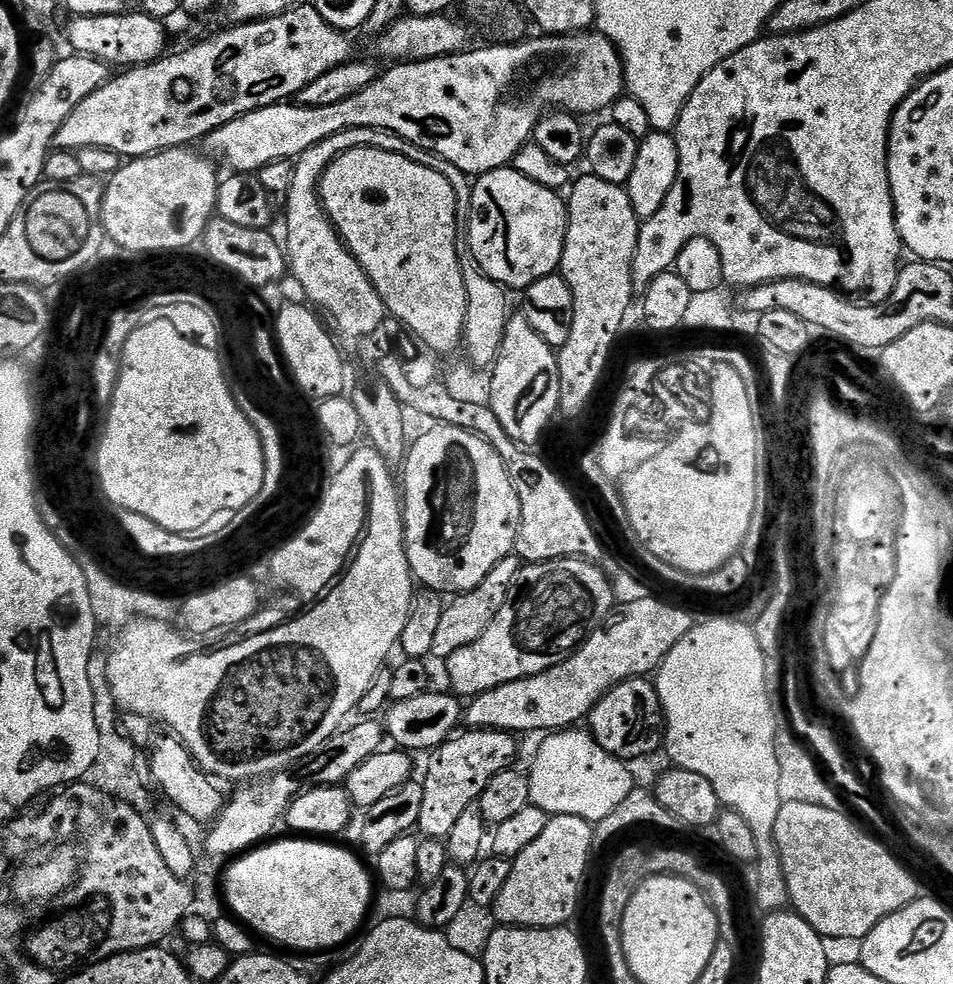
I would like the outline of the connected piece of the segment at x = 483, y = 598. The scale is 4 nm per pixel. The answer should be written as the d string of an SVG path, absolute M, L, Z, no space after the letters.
M515 554L502 558L494 566L494 570L490 570L490 574L486 574L484 581L474 590L453 595L445 603L438 631L434 634L432 656L435 659L447 662L450 654L454 654L458 650L462 650L462 646L470 646L474 642L478 642L478 638L482 638L486 626L490 626L490 622L494 622L498 610L502 610L502 602L506 602L510 582L514 582L514 574L518 574L521 566L522 561Z

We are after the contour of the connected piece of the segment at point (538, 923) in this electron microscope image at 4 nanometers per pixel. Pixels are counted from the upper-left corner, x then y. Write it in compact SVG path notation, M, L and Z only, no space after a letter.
M554 816L549 819L546 830L536 841L530 842L522 854L512 860L510 878L502 894L498 894L494 913L501 925L513 928L559 928L569 923L568 919L576 912L580 904L580 887L584 884L584 875L588 872L588 855L594 852L592 834L594 828L589 821L577 816Z

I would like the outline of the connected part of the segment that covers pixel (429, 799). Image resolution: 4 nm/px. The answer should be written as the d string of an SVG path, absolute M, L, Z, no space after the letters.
M481 728L461 731L431 749L426 756L428 765L425 766L422 777L422 814L418 814L416 823L419 835L430 840L447 841L450 829L471 804L479 801L490 778L513 767L516 740L517 737L511 732Z

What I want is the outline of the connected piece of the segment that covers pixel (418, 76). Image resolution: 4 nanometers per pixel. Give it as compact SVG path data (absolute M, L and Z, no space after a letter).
M585 30L582 32L570 32L567 36L536 34L533 40L524 40L521 44L512 44L516 42L504 43L508 44L496 44L493 48L474 49L475 47L473 47L471 50L457 52L451 56L439 56L433 60L413 60L411 62L397 63L395 66L392 66L389 72L381 71L377 75L376 80L370 82L370 86L366 86L366 90L358 90L358 94L350 94L350 98L342 98L342 102L334 102L334 106L306 106L299 102L281 102L279 104L271 104L265 108L259 108L250 114L242 114L230 122L226 122L218 130L214 130L209 136L205 136L202 141L202 148L205 148L203 148L203 151L213 161L219 162L221 165L224 163L228 167L228 170L231 170L233 173L250 172L259 174L265 166L279 160L295 161L296 157L301 156L306 150L310 150L310 146L318 146L318 142L330 138L334 134L342 134L342 130L381 128L387 132L398 134L402 138L406 138L410 142L414 142L418 146L422 146L426 150L438 154L442 158L446 158L446 162L454 162L454 166L458 166L458 170L462 170L469 177L475 178L484 175L486 172L493 172L496 168L509 167L515 161L518 150L522 150L525 144L533 139L538 122L547 113L559 110L585 118L584 116L590 115L591 112L600 112L603 108L604 111L611 109L612 103L619 96L625 95L624 63L620 61L620 52L616 49L615 44L611 44L601 32Z

